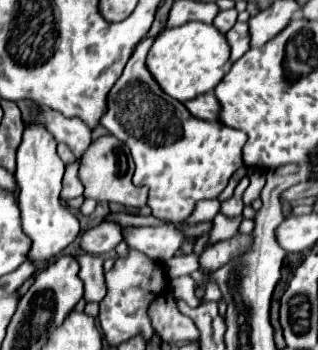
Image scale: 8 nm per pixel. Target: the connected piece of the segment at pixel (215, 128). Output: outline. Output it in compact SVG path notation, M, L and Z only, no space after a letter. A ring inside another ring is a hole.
M148 36L134 48L122 76L116 80L116 84L108 92L106 112L100 118L100 122L110 134L120 138L130 148L130 154L136 164L136 172L134 172L132 180L136 186L148 186L148 202L146 204L150 206L152 216L164 218L170 222L182 222L194 212L194 208L200 200L218 198L220 192L226 188L230 176L238 168L244 166L242 150L244 150L244 144L248 142L248 136L242 130L230 128L222 122L206 122L202 118L194 118L186 110L184 104L176 102L172 96L168 96L160 88L160 84L154 80L154 76L150 74L150 70L146 66L146 56L148 56L150 46L154 44L154 38L156 36Z

